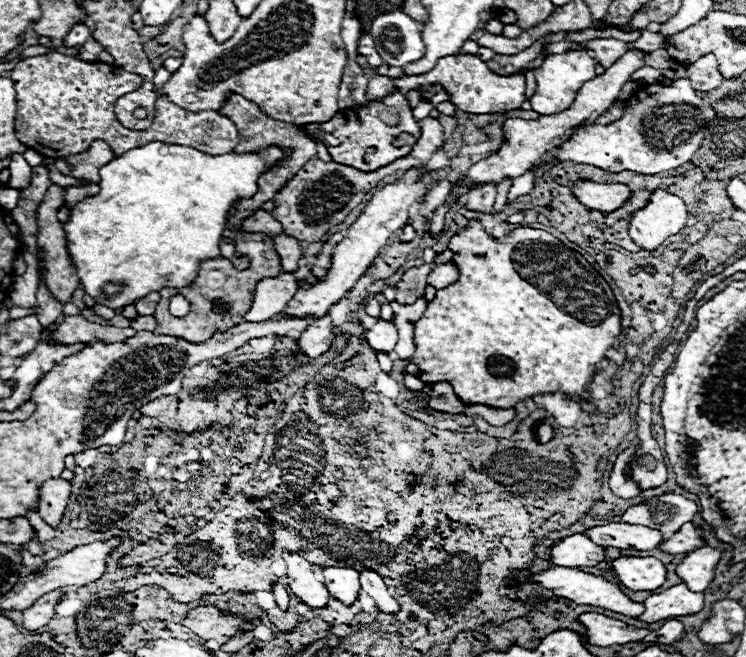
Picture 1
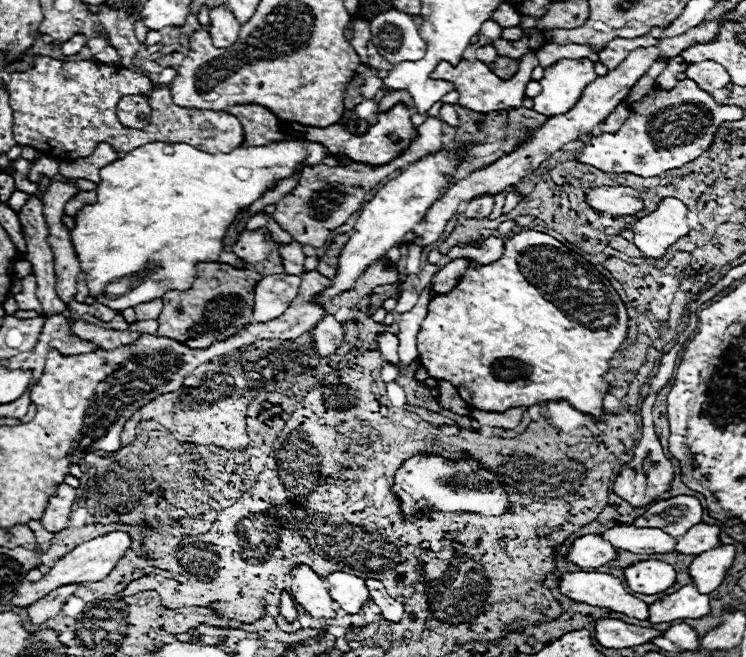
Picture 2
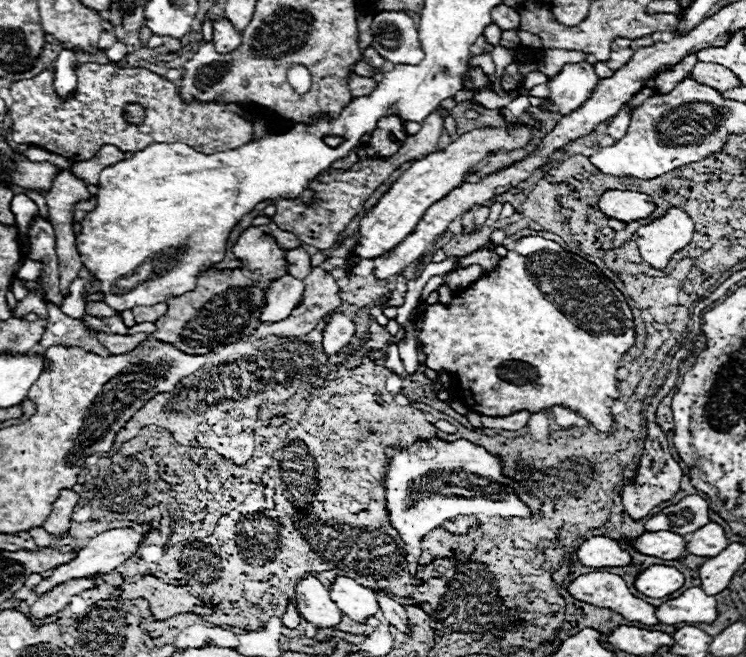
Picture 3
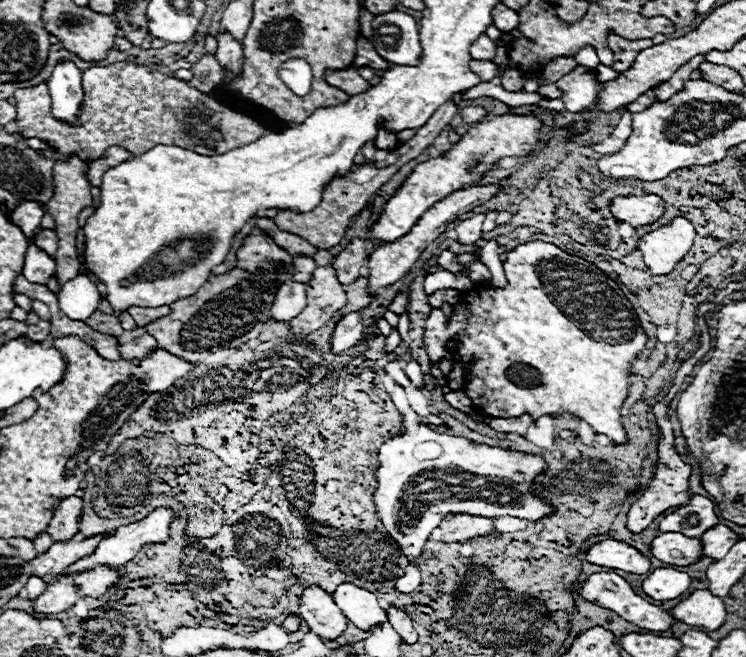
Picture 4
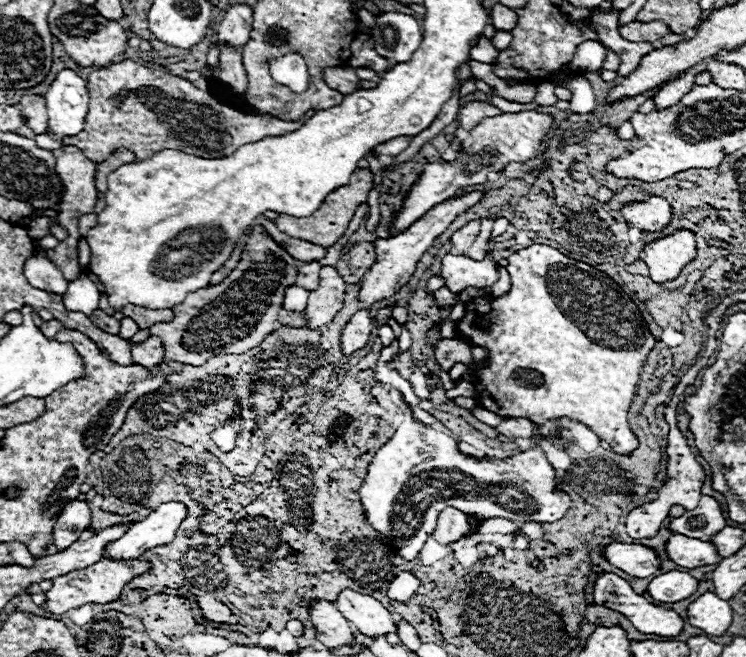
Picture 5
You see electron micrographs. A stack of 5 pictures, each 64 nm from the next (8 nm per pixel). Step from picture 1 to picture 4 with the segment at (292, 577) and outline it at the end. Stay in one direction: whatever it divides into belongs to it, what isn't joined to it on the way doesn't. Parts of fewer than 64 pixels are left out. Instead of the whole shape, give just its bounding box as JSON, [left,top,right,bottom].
[300,586,348,640]

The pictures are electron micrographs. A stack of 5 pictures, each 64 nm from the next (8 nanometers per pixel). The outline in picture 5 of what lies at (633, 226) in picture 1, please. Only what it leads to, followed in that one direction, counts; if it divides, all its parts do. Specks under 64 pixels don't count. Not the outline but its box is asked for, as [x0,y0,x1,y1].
[642,230,696,282]

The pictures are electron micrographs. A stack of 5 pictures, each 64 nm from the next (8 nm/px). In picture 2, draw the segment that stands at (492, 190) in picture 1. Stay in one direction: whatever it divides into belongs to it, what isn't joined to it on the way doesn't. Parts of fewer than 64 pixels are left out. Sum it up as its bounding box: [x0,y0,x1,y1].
[464,196,494,218]

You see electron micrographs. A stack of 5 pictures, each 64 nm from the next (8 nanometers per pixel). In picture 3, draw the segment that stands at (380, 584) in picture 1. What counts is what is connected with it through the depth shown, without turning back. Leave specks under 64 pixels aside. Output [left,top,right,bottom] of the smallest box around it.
[376,592,410,634]

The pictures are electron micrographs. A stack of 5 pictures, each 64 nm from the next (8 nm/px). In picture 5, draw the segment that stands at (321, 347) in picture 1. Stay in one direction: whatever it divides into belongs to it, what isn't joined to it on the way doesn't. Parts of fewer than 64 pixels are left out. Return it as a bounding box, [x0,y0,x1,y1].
[342,310,374,354]

